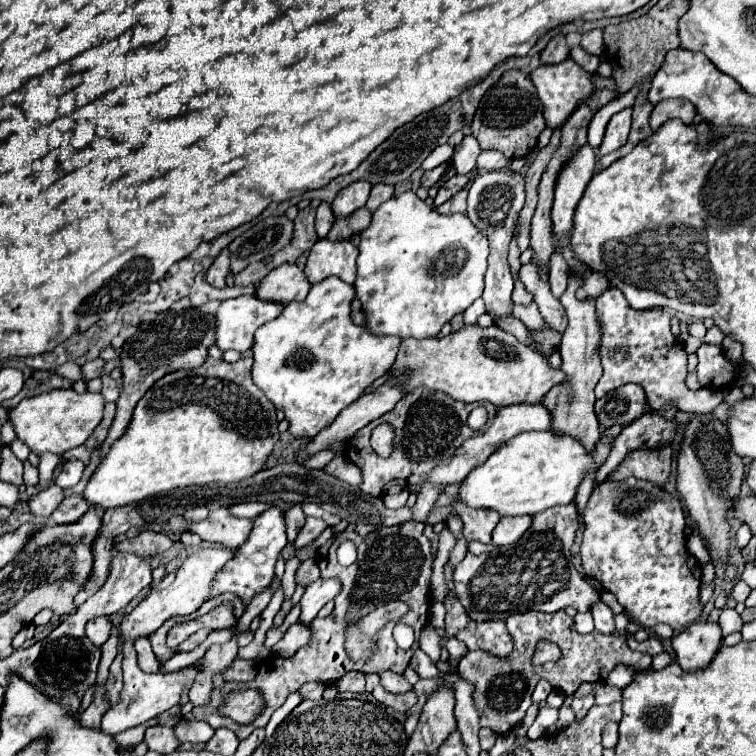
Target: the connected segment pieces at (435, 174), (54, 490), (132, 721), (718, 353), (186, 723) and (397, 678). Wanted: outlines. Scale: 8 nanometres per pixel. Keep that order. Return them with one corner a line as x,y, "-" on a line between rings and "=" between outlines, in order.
445,162
445,164
441,164
441,166
433,168
433,170
423,172
423,176
421,176
421,186
425,186
425,188
435,186
435,184
439,182
439,178
441,178
441,176
447,172
447,168
449,168
449,162
=
53,484
53,486
45,488
43,492
31,496
29,508
31,508
31,512
35,516
45,516
47,518
61,504
61,500
63,500
63,488
57,486
57,484
=
123,642
123,690
121,690
121,700
115,708
107,710
105,716
103,716
103,722
101,722
101,730
105,734
119,734
127,728
133,728
133,726
139,726
151,718
155,718
157,714
169,710
171,706
179,704
181,700
181,694
185,690
191,690
199,670
201,670
201,662
199,660
197,664
191,664
187,668
181,668
177,672
157,672
157,674
145,674
141,672
141,668
137,666
137,658
135,658
135,648
133,648
133,642
=
701,344
697,348
697,356
699,356
699,364
697,364
699,384
703,388
711,388
719,392
729,390
739,376
739,368
747,364
745,358
741,360
727,358
721,346
713,346
713,344
=
183,718
175,724
173,732
179,742
207,742
215,730
207,722
193,722
=
390,670
382,672
379,674
381,678
380,684
388,692
399,694
405,693
412,689
412,685
403,677
403,675
393,673

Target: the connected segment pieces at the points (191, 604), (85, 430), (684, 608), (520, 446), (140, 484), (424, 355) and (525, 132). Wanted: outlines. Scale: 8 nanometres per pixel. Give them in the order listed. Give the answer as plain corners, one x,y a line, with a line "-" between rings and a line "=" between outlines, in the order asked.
199,548
193,554
189,554
187,560
181,564
177,578
171,586
151,592
147,598
143,598
139,602
139,606
135,606
129,614
125,614
125,618
117,626
119,634
123,634
121,640
127,640
127,638
137,640
137,636
147,636
147,634
155,632
171,616
187,616
187,614
195,612
209,598
211,584
213,584
217,572
221,572
233,556
235,556
233,548
=
59,388
59,390
43,392
39,396
23,398
13,410
9,410
9,418
13,422
17,438
25,442
31,448
31,452
35,452
37,456
45,452
63,454
71,448
81,446
93,434
93,430
99,426
103,418
103,406
105,400
101,394
93,394
93,392
77,394
75,390
=
625,478
621,482
607,480
597,486
583,512
583,544
581,560
589,578
597,578
605,590
613,592
619,604
631,614
643,628
657,624
669,624
673,630
681,630
695,622
701,614
699,584
701,564
689,554
685,538
685,516
677,496
667,494
663,488
639,478
=
553,430
547,432
523,432
507,444
503,444
489,460
475,468
463,482
459,490
459,500
473,508
491,508
501,516
519,516
519,514
537,514
551,506
571,504
575,500
581,480
599,470
613,446
613,436
601,434
595,448
589,452
585,446
569,436
=
209,356
197,370
175,370
159,378
137,402
125,436
109,448
107,456
97,466
83,492
85,500
101,510
109,510
173,488
201,486
209,482
241,482
261,472
281,434
277,430
279,422
275,406
253,384
251,366
253,358
241,358
229,364
=
465,324
445,338
405,338
385,382
391,386
405,386
405,394
425,386
433,392
445,392
461,402
485,400
503,408
521,402
537,404
549,388
563,380
563,370
553,370
545,356
537,354
531,346
523,346
499,326
481,328
479,324
=
509,70
481,98
481,104
471,122
473,136
479,140
479,146
483,150
487,150
487,148
499,150
509,160
523,158
535,148
537,138
539,138
541,130
545,128
541,110
543,110
543,106
541,106
541,100
537,98
537,92
535,92
535,86
529,78
529,74
525,74
521,70

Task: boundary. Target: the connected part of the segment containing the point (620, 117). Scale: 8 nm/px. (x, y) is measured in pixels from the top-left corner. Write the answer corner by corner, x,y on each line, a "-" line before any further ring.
625,108
621,112
617,112
609,124
607,124
607,132
603,138
603,144
597,148
599,156
605,156
617,148
621,148
627,142
627,134
631,128
631,108

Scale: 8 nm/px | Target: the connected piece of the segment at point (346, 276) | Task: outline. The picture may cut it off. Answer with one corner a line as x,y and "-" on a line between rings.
317,240
311,248
305,274
309,276
309,282
321,282
327,276
337,276
347,284
353,284
355,280
355,260
357,260
357,246
351,244
351,240

